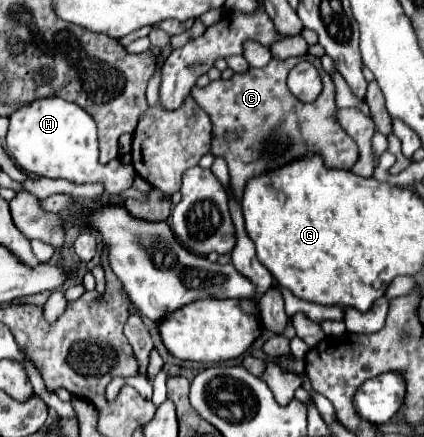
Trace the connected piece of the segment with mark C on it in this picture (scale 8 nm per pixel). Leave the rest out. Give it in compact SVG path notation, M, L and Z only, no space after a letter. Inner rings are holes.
M306 53L304 57L290 57L286 61L272 59L266 67L234 75L230 81L218 79L208 87L194 87L192 97L212 121L212 151L228 163L230 187L236 201L242 201L246 181L252 177L274 171L306 155L320 155L330 169L350 169L358 161L358 147L334 121L334 83L314 55ZM300 61L310 61L324 83L324 93L312 103L298 101L286 87L288 71Z

